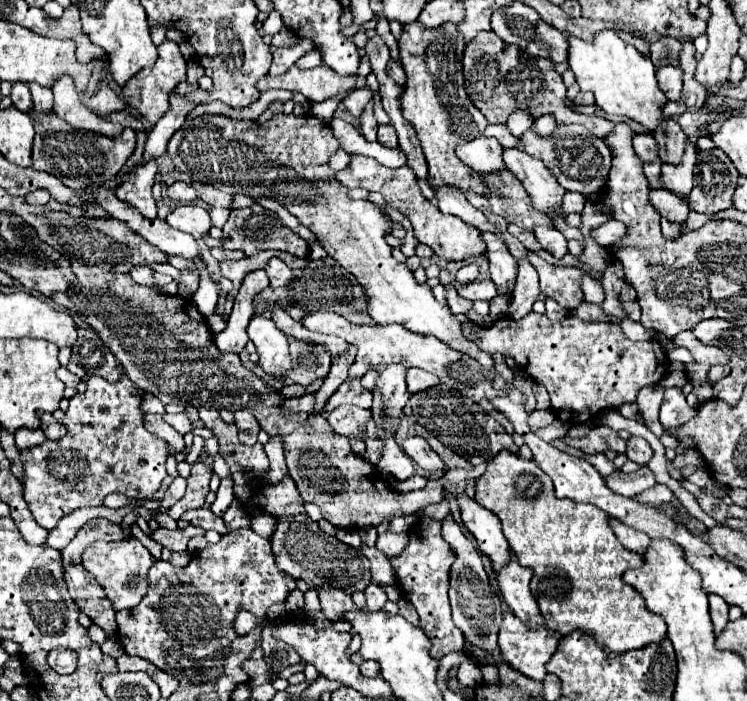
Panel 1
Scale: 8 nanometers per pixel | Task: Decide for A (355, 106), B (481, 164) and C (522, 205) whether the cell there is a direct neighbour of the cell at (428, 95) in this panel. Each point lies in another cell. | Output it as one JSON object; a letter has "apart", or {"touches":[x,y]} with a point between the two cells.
{"A":"apart","B":{"touches":[463,161]},"C":{"touches":[483,183]}}

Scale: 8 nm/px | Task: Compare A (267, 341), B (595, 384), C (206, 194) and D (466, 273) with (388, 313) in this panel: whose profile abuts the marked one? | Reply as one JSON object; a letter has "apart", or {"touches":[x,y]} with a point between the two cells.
{"A":"apart","B":{"touches":[473,341]},"C":{"touches":[214,187]},"D":"apart"}

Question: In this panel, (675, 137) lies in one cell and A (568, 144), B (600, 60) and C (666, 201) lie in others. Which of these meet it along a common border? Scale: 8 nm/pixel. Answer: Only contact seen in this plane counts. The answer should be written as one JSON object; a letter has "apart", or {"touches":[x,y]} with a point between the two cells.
{"A":"apart","B":{"touches":[659,126]},"C":"apart"}

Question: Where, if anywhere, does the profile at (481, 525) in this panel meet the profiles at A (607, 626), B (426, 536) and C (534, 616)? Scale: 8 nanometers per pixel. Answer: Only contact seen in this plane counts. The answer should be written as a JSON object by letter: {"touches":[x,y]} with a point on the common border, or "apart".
{"A":{"touches":[499,521]},"B":"apart","C":{"touches":[505,562]}}

